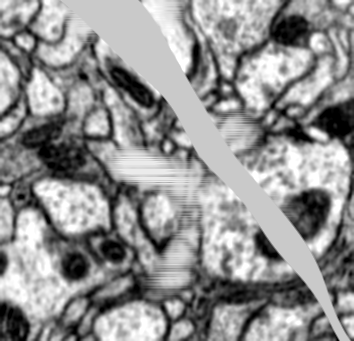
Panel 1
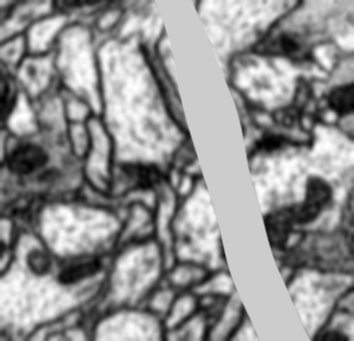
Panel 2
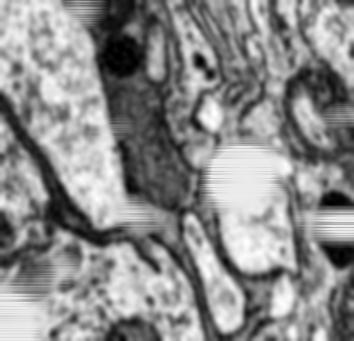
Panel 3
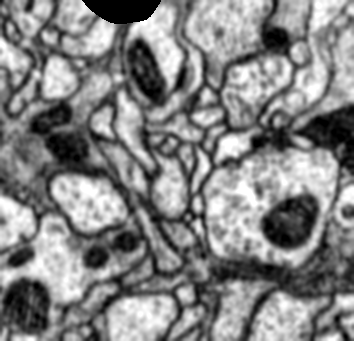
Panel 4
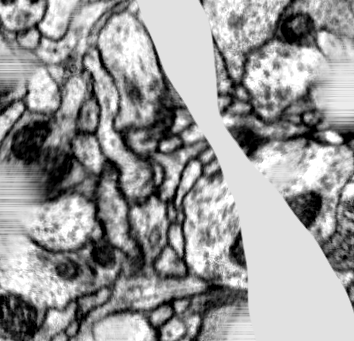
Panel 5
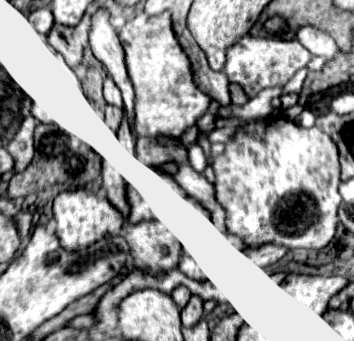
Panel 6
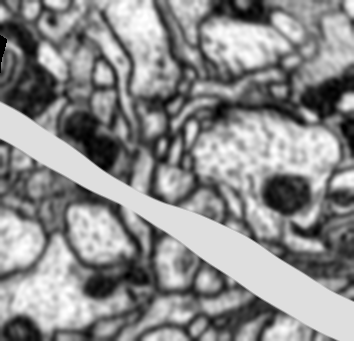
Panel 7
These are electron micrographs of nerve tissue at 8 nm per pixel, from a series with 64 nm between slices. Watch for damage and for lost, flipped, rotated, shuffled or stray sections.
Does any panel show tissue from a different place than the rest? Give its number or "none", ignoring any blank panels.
3

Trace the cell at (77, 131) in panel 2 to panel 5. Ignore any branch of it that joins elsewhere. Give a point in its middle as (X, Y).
(86, 146)

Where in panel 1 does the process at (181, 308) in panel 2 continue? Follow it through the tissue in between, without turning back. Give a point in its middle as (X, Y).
(182, 330)

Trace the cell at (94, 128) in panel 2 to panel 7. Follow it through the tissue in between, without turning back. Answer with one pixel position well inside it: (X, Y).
(144, 165)

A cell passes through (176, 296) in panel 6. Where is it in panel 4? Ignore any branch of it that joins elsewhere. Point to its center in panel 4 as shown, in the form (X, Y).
(186, 293)

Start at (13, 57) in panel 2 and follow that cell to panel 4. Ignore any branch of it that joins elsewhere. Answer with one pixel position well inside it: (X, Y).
(49, 37)

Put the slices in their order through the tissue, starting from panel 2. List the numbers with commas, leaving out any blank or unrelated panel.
2, 6, 7, 5, 1, 4

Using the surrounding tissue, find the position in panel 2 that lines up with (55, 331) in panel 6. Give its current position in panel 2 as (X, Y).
(52, 337)

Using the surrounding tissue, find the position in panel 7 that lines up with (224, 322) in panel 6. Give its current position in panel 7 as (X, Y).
(247, 327)

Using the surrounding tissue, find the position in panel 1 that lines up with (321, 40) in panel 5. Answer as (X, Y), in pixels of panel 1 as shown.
(313, 40)

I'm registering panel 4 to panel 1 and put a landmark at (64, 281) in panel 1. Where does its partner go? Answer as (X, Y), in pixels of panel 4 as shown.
(83, 270)

